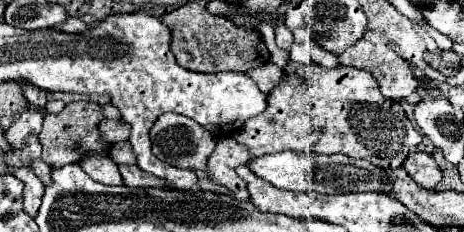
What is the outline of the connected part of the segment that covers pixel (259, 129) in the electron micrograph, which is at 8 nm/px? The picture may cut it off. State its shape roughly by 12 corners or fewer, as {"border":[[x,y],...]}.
{"border":[[288,61],[234,135],[254,157],[394,171],[422,141],[368,71]]}

